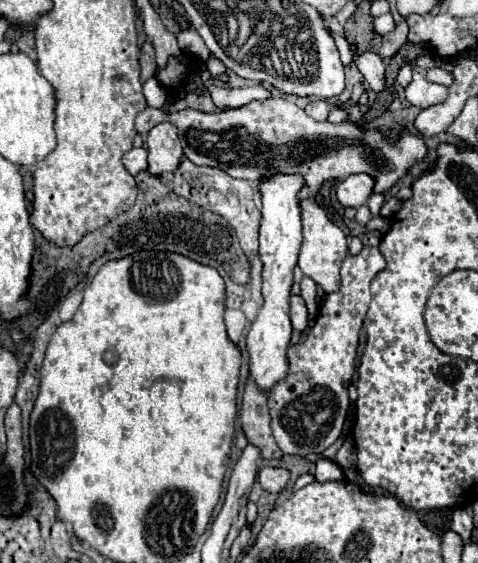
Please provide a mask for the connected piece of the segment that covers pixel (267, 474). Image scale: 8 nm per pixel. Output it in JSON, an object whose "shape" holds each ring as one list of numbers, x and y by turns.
{"shape":[[262,468,260,470,260,486,266,490,266,492,280,492,284,490,286,482,290,480,290,470,288,468]]}

